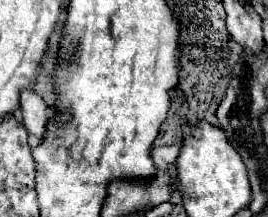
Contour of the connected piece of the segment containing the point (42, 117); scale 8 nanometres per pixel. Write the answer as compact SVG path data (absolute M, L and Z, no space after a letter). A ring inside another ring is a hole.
M22 92L20 110L22 110L22 120L26 130L42 140L50 122L50 108L36 92Z

